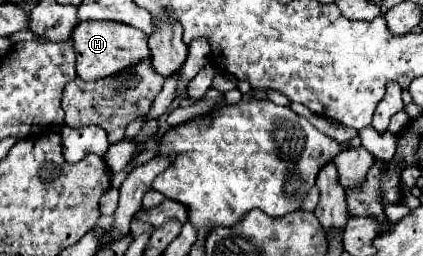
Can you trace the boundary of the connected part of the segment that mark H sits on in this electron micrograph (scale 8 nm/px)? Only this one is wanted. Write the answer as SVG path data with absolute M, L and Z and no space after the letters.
M80 21L72 33L76 49L76 73L82 81L96 81L108 75L114 75L138 59L148 59L150 51L146 45L146 35L140 29L134 29L116 21Z

